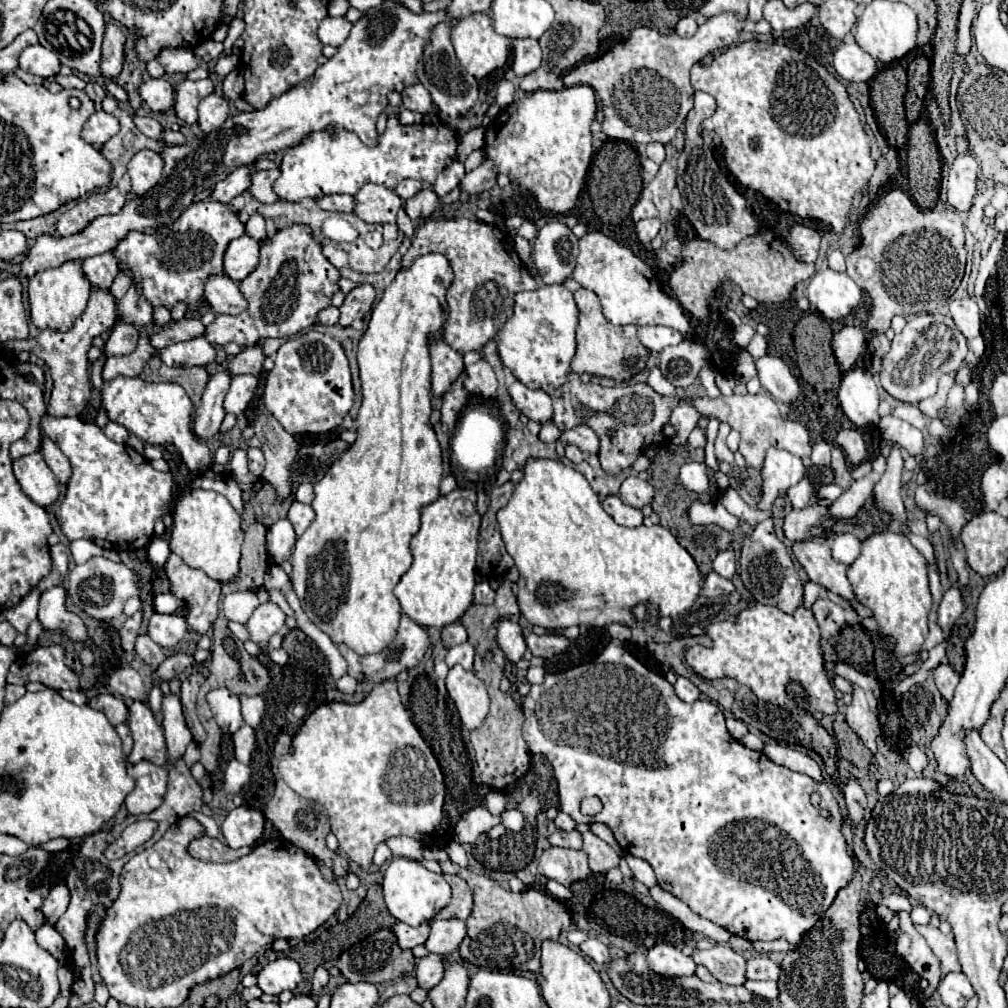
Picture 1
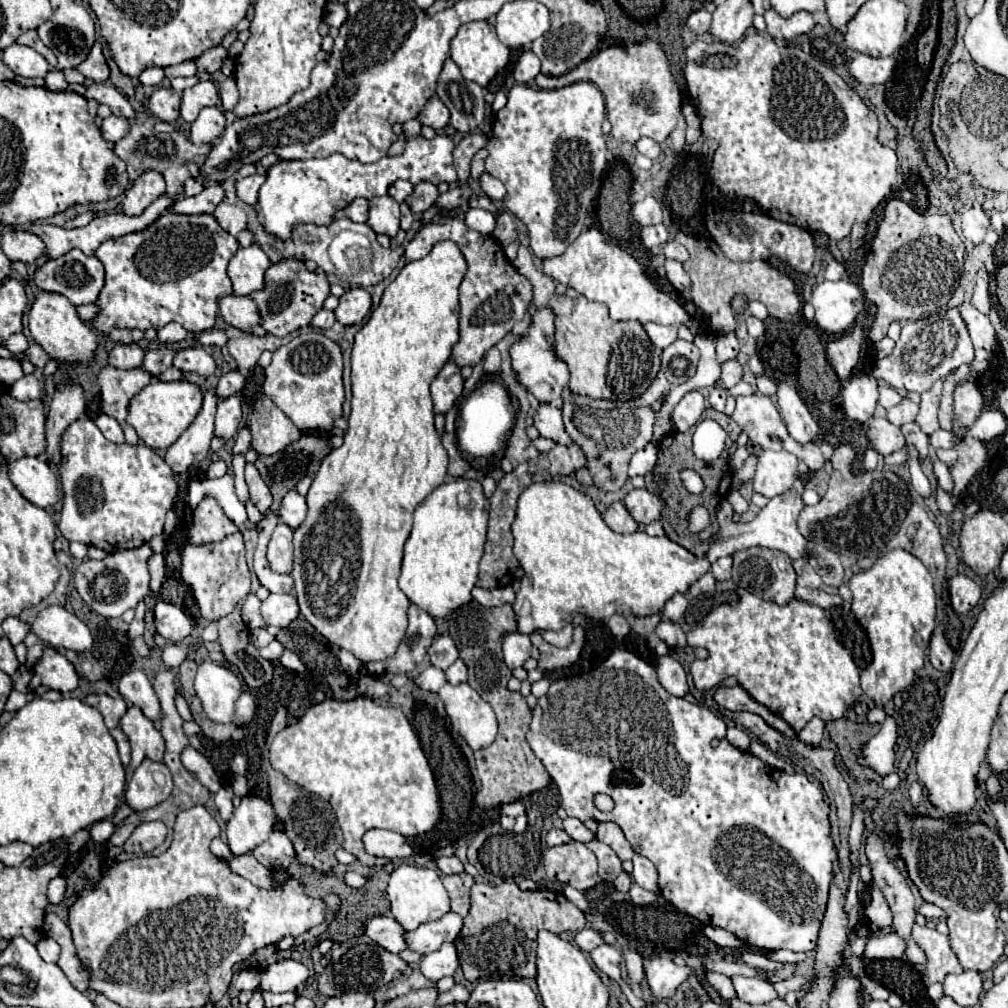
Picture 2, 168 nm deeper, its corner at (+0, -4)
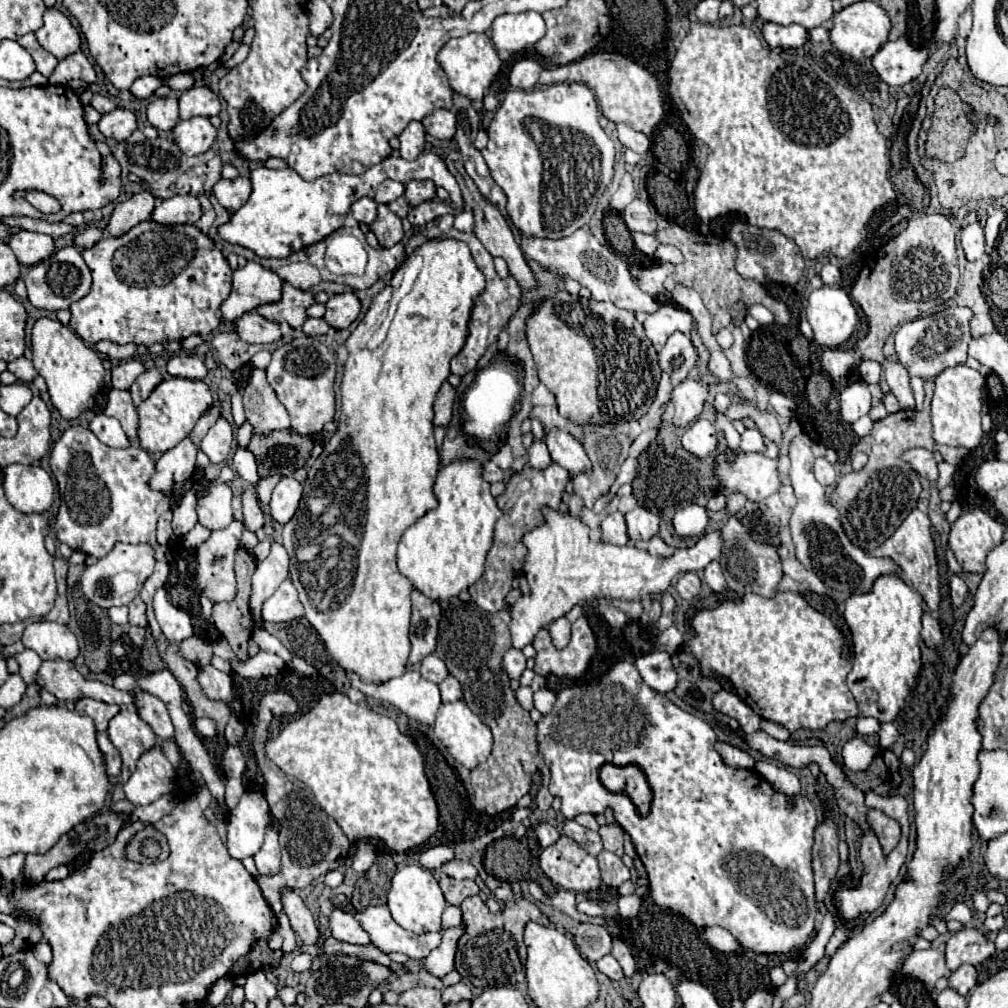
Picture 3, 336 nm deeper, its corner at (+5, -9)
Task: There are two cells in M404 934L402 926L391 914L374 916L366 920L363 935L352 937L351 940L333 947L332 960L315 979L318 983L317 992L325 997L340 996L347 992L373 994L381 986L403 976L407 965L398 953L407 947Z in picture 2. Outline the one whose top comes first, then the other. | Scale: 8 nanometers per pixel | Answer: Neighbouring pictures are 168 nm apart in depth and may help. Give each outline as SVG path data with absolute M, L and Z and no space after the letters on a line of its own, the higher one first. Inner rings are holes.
M391 914L374 916L366 920L363 932L363 935L368 936L378 946L385 948L392 954L398 954L407 947L404 934L402 926Z
M365 935L338 943L333 947L331 956L332 960L315 979L318 983L317 992L325 997L340 996L347 992L373 994L381 986L403 976L407 969L406 962L400 959L398 954L392 954L385 948L381 948Z

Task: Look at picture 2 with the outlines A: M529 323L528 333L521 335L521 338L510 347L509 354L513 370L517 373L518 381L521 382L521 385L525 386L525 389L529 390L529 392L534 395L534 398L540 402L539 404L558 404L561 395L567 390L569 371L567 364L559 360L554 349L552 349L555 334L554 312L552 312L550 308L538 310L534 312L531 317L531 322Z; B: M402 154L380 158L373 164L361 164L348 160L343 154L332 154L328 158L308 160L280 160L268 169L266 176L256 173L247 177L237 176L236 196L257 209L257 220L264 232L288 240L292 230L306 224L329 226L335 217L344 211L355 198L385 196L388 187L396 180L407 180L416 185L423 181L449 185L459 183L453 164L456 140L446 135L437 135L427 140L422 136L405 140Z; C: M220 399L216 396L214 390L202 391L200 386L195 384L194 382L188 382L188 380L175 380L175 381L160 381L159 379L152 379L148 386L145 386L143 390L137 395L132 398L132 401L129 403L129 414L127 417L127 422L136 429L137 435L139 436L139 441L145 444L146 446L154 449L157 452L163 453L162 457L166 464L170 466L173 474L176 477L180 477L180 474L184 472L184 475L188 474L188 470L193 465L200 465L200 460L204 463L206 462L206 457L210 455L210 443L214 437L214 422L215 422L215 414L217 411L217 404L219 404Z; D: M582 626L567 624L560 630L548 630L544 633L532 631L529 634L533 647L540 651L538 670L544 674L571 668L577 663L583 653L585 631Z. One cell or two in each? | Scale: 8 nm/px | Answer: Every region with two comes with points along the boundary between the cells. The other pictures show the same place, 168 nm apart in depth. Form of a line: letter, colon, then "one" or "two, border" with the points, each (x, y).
A: one
B: two, border (265, 176), (257, 192), (256, 207)
C: two, border (203, 391), (199, 412), (177, 439), (162, 452)
D: two, border (575, 627), (572, 630), (572, 641), (565, 647), (557, 647), (545, 641), (542, 633)

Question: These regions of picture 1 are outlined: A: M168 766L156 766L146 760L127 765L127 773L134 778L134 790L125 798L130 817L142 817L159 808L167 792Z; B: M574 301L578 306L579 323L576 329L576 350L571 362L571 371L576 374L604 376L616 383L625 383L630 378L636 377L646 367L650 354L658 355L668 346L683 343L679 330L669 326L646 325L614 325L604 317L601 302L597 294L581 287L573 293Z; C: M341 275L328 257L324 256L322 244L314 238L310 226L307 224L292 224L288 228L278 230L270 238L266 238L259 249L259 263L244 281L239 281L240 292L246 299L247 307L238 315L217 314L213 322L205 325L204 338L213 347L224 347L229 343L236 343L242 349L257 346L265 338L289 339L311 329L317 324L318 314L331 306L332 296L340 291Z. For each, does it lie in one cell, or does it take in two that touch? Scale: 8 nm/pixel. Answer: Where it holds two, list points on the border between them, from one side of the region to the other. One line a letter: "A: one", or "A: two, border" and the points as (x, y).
A: one
B: two, border (637, 327), (636, 335), (650, 353)
C: one

